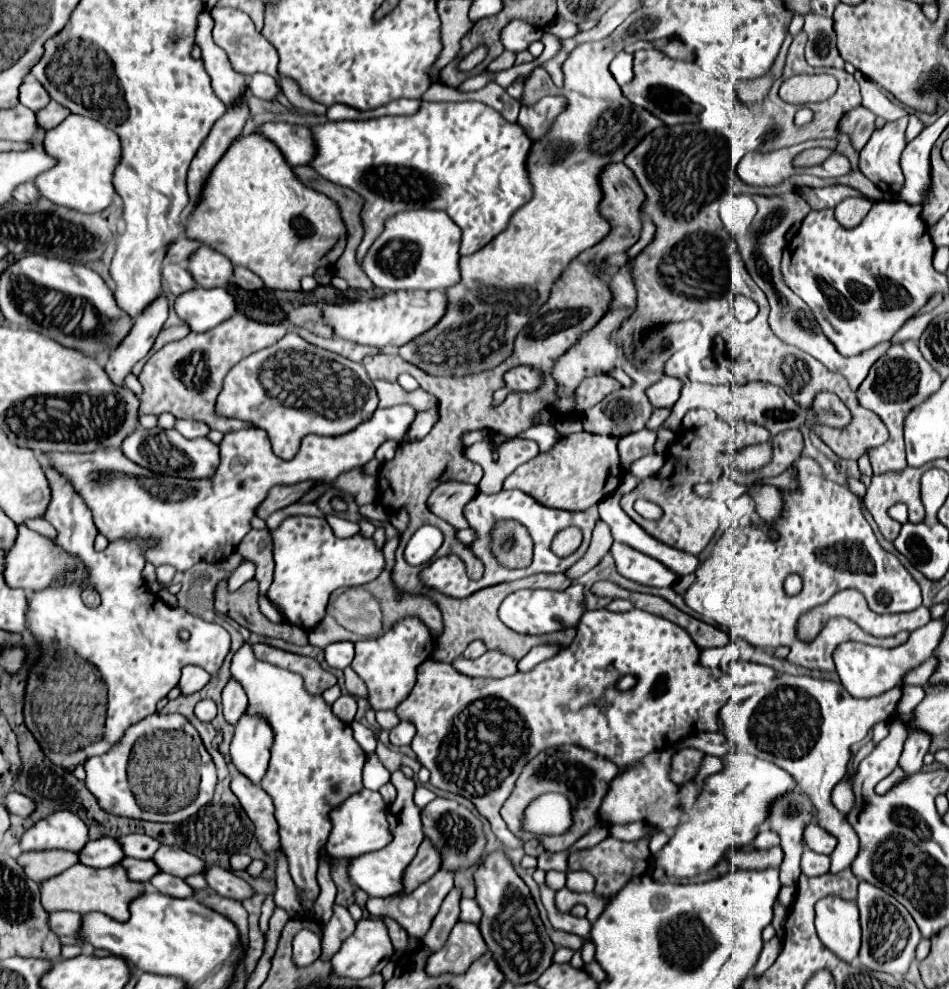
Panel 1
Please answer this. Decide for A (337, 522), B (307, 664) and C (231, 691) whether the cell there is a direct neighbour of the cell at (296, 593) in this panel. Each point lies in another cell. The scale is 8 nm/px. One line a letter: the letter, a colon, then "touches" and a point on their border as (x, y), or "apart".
A: touches (335, 533)
B: apart
C: apart

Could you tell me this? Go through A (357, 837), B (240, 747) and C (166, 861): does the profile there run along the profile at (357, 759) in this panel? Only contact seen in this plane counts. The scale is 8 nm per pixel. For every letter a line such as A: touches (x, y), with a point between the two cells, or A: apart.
A: touches (331, 810)
B: touches (272, 740)
C: apart

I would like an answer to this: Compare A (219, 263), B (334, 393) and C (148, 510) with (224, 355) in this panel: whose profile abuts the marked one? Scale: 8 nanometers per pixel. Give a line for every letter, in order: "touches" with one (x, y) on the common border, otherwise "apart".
A: apart
B: touches (228, 372)
C: touches (238, 430)

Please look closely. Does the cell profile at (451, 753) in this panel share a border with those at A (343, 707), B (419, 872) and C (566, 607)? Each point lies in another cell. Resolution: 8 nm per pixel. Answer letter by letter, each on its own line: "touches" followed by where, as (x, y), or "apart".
A: apart
B: apart
C: touches (579, 619)

